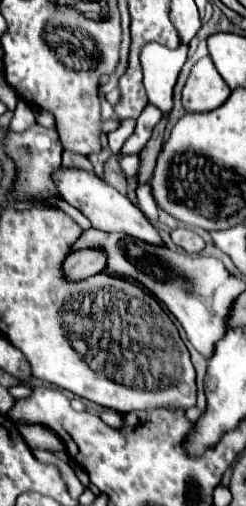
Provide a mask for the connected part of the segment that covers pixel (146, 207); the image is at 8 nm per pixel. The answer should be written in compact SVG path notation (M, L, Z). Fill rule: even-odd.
M142 185L136 191L136 195L138 195L138 207L140 207L140 211L148 217L150 223L156 223L158 221L158 207L156 207L156 201L154 201L154 197L150 193L150 185Z

